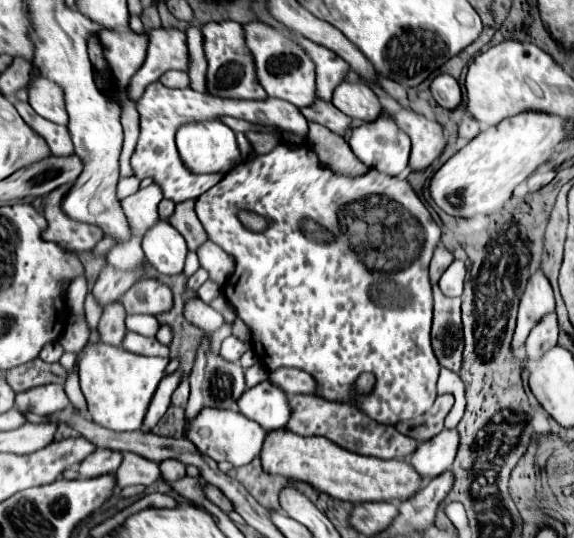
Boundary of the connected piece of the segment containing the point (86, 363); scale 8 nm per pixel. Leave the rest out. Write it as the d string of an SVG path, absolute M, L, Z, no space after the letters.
M87 343L79 357L79 383L85 395L91 419L111 431L137 431L143 427L143 419L151 397L165 377L169 357L143 357L129 353L121 347Z

